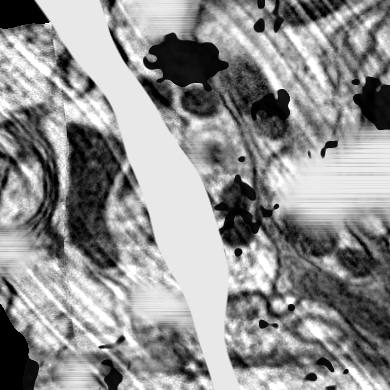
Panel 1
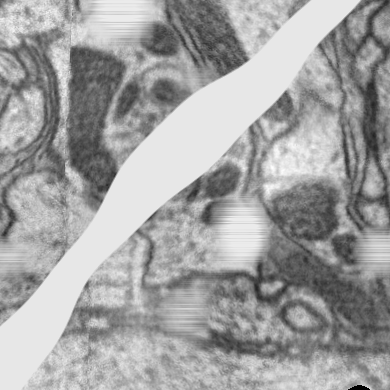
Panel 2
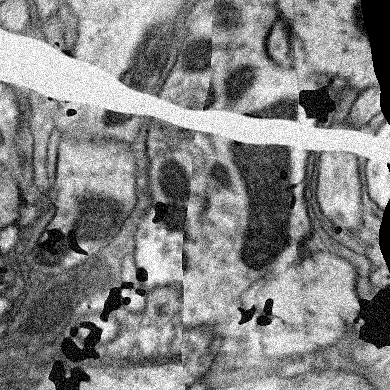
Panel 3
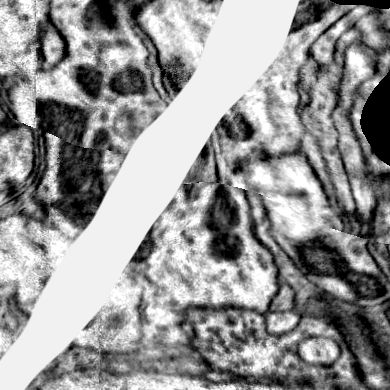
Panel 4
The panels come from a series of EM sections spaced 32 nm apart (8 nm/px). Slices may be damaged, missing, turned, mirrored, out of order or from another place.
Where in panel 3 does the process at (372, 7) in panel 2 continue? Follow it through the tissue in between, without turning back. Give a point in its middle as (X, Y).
(47, 2)

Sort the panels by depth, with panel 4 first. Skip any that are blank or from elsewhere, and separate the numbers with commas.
4, 3, 1, 2

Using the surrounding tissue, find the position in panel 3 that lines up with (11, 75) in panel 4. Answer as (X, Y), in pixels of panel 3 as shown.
(320, 73)

